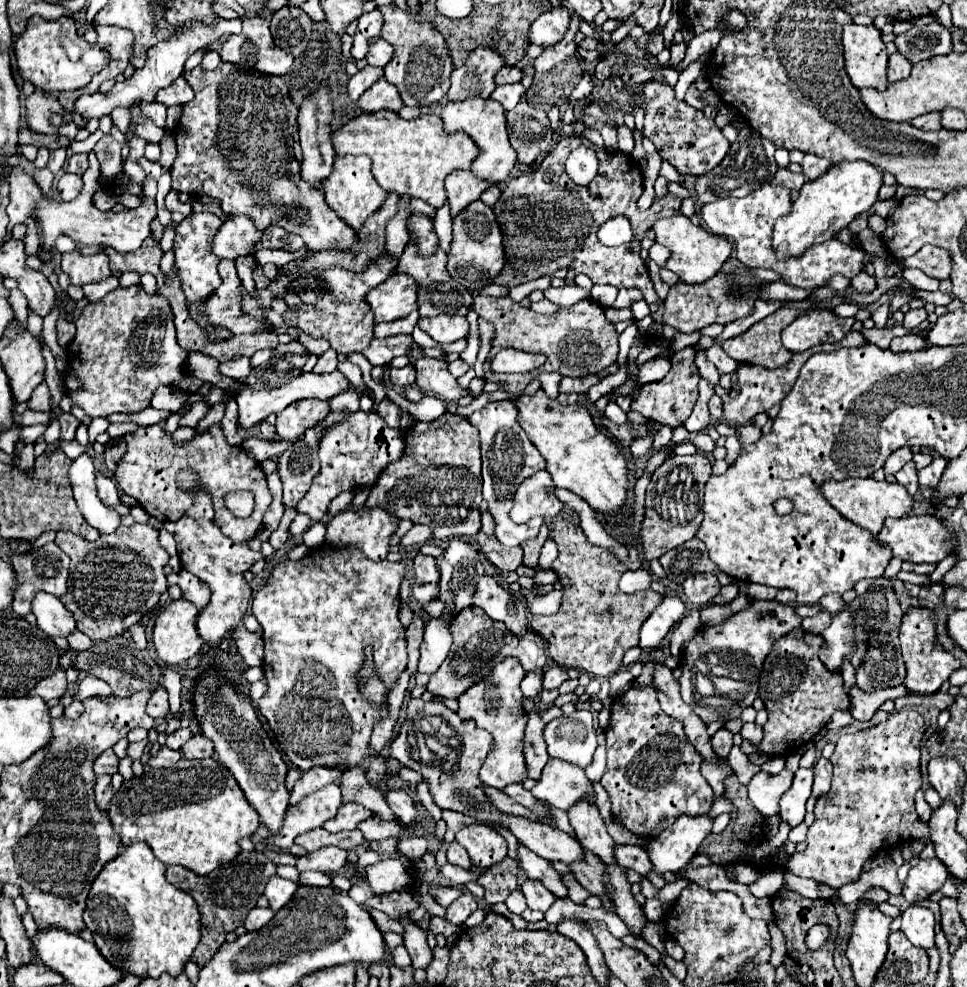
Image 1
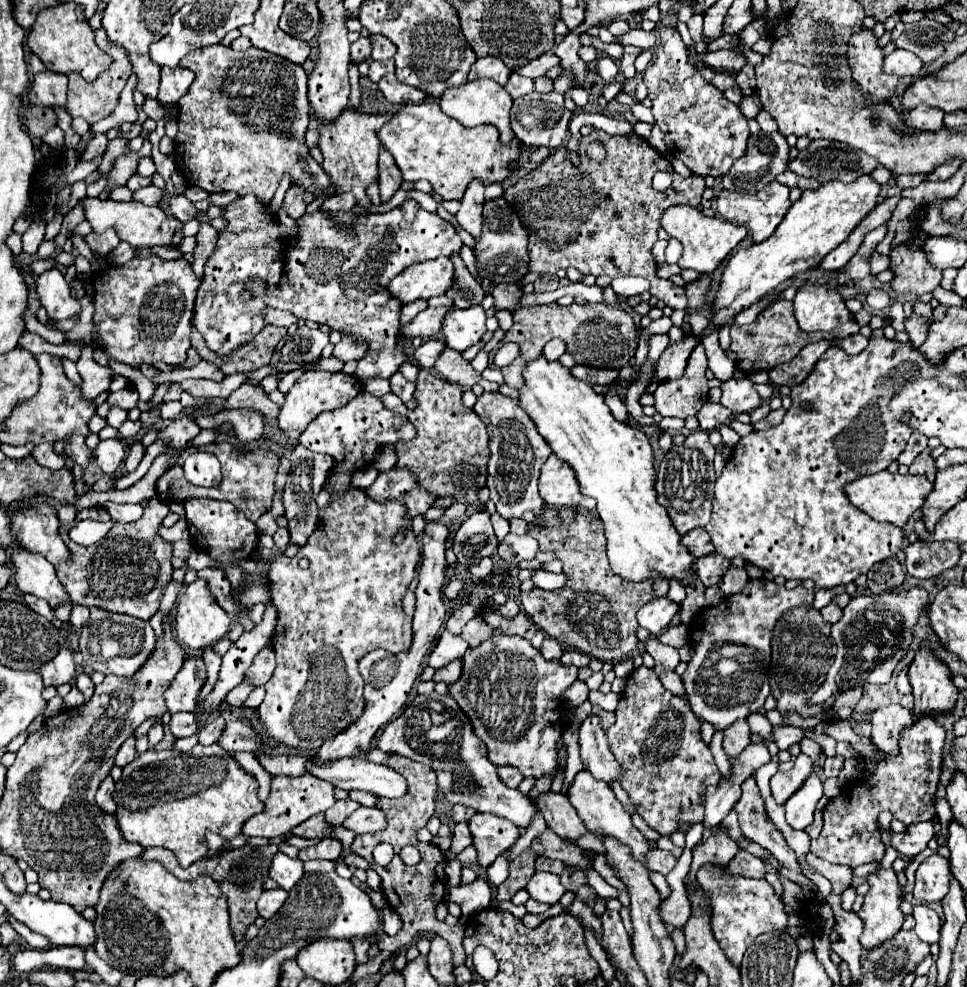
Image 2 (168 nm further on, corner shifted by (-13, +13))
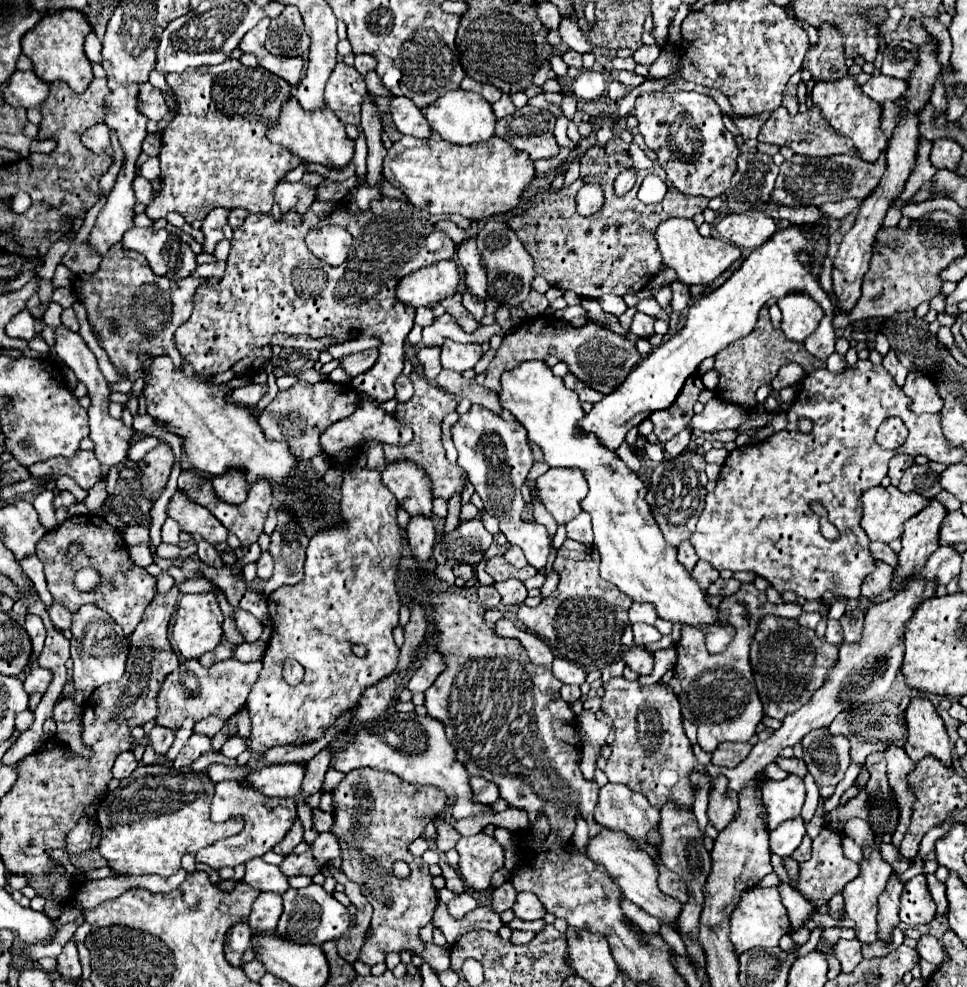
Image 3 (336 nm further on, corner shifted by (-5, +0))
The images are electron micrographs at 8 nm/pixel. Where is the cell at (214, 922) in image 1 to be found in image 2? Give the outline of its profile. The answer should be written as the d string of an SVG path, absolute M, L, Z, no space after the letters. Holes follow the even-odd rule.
M244 845L238 849L228 849L218 857L212 859L200 859L196 865L190 865L188 869L180 867L180 863L176 863L176 877L186 881L186 879L196 879L198 875L210 875L220 891L228 897L228 911L230 911L230 927L234 933L236 941L242 941L246 935L246 929L250 923L256 921L258 911L256 911L256 901L260 899L262 891L264 891L264 879L268 879L268 867L272 863L272 855L278 853L278 845L266 845L266 847L252 847L252 845Z

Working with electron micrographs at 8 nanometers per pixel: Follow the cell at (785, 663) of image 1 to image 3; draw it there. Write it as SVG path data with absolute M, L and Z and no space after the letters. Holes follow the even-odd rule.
M764 616L750 644L750 664L764 712L770 718L784 720L790 710L802 708L812 694L824 686L828 670L838 660L838 648L818 638L814 630L800 626L796 620Z

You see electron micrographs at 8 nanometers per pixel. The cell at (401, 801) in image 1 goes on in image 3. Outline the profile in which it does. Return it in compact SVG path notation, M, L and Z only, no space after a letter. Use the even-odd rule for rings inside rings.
M274 764L260 770L252 770L240 782L252 784L266 796L294 796L300 792L304 772L304 764Z

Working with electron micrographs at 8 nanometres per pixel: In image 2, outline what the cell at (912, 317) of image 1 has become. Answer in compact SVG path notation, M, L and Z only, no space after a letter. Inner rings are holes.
M912 313L906 319L906 331L910 333L910 341L912 341L914 347L920 347L924 343L930 323L932 323L932 319L928 319L924 315L916 315L916 313Z

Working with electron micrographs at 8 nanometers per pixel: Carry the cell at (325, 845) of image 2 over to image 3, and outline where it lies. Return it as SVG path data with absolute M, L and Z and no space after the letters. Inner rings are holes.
M302 852L302 854L288 854L284 856L282 864L280 864L280 870L286 874L286 876L298 876L298 874L304 874L304 876L312 876L316 872L320 872L314 864L314 856L312 852Z

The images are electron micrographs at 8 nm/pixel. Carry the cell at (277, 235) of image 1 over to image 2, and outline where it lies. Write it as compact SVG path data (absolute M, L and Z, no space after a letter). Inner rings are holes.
M292 185L292 187L286 191L282 209L284 209L294 221L298 221L298 219L306 213L306 207L308 207L310 201L312 201L312 193L308 193L308 191Z

